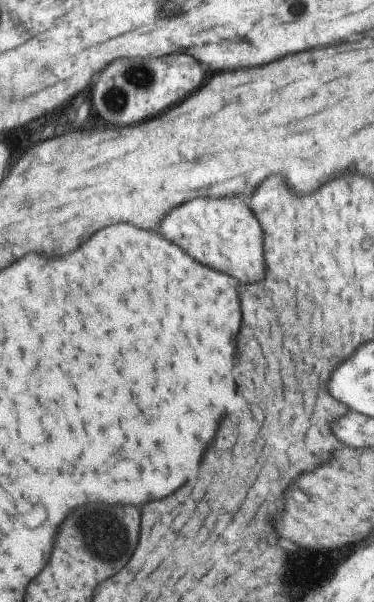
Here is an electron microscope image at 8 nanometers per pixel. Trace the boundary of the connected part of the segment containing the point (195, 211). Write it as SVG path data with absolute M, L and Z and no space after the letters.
M198 197L194 201L188 201L180 205L180 209L168 213L160 231L170 241L184 245L184 249L188 249L188 253L192 253L196 261L212 265L212 269L232 273L232 277L236 277L242 283L254 283L262 279L262 233L254 215L240 197Z

